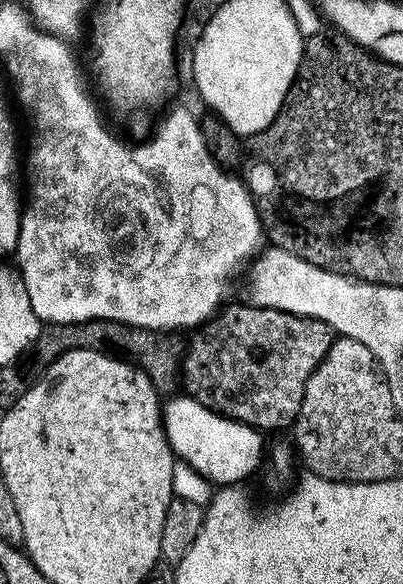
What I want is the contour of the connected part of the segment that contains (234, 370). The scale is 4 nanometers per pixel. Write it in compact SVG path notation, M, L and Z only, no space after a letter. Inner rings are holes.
M253 303L245 304L227 304L225 307L219 309L206 324L197 326L189 334L186 356L182 358L181 384L189 396L195 397L200 404L208 407L213 413L219 413L221 417L227 417L233 421L251 425L253 429L259 431L267 431L266 429L289 430L293 426L296 415L300 411L300 403L304 403L304 387L308 387L308 379L312 375L312 371L316 371L316 367L322 362L324 355L328 355L328 347L332 347L336 334L333 329L328 327L328 323L324 323L320 319L297 317L294 313L289 313L288 311L269 309L263 305L255 305Z

